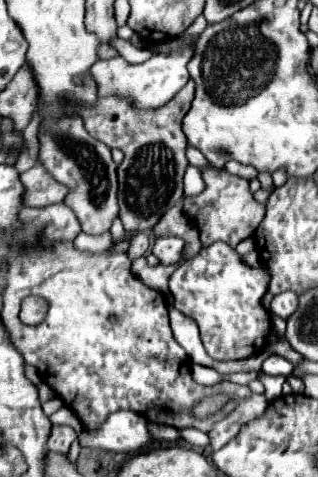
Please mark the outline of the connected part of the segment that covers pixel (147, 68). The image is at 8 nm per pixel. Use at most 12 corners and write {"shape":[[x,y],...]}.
{"shape":[[194,48],[144,64],[98,60],[98,96],[138,110],[164,106],[188,82]]}

